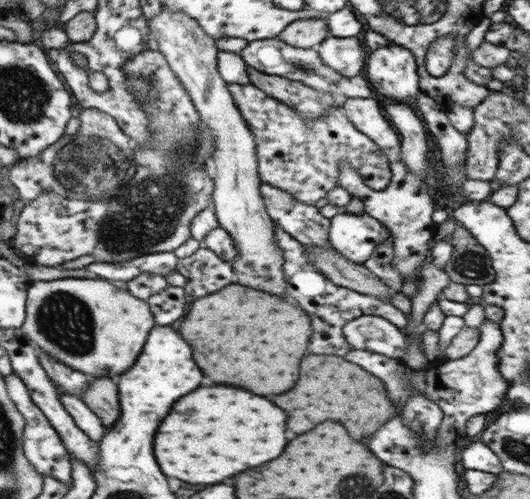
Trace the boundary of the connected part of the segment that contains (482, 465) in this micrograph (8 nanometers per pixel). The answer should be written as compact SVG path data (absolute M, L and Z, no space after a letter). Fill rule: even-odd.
M481 441L467 442L457 455L458 468L479 470L493 475L502 472L502 467L495 456Z

